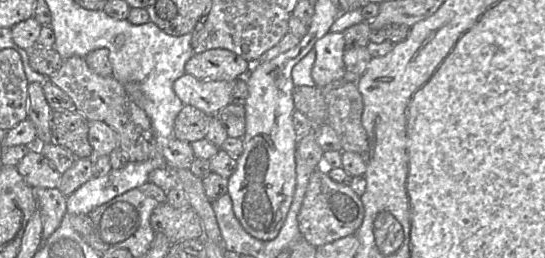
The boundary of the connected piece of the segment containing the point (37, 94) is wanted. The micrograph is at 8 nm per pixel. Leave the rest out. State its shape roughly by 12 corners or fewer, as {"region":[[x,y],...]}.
{"region":[[29,83],[27,119],[39,144],[52,142],[53,110],[42,84]]}

